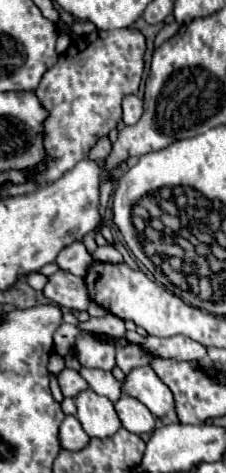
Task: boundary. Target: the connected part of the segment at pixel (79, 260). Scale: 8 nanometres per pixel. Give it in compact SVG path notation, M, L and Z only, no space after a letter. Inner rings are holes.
M73 242L71 246L67 246L67 248L63 248L59 252L59 256L55 258L55 262L57 262L57 266L61 270L85 278L89 266L93 264L93 256L85 250L85 246L81 242Z

